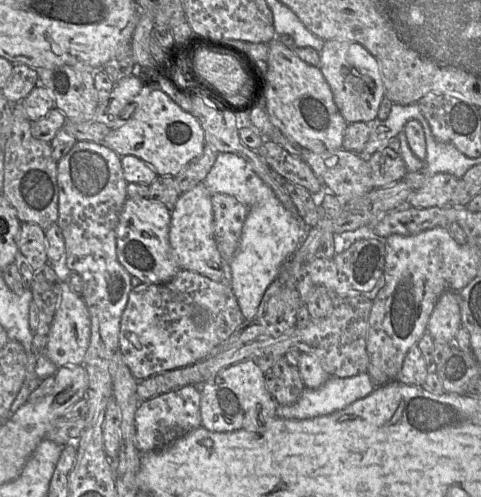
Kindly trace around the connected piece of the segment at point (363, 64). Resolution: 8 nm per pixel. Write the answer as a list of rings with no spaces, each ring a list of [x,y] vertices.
[[[336,40],[324,41],[319,58],[319,70],[329,85],[333,101],[346,123],[367,123],[377,118],[384,97],[384,86],[376,59],[358,43]]]

